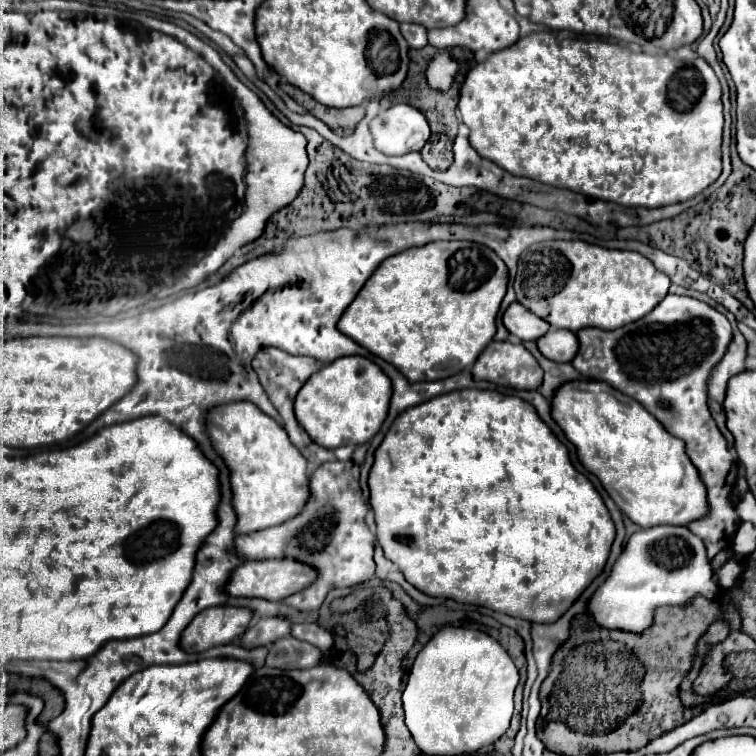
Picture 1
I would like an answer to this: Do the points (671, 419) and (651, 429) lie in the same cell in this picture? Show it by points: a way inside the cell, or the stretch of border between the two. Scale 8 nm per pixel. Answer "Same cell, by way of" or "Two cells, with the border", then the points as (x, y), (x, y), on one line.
Two cells, with the border (615, 389), (639, 402), (673, 436), (681, 438), (686, 444), (686, 451), (691, 462), (697, 468)

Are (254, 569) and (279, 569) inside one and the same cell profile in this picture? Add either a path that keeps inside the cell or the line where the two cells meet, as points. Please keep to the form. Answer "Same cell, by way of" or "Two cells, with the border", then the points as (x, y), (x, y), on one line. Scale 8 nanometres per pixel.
Same cell, by way of (267, 570)

